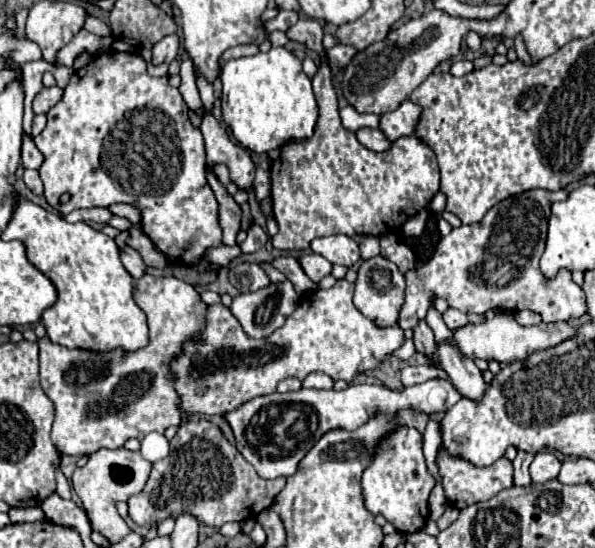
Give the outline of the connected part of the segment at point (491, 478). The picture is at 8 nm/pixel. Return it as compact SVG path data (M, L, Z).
M439 446L435 464L439 468L445 498L449 500L449 504L453 504L459 510L469 504L489 500L497 492L513 486L513 464L505 456L501 460L495 460L491 466L477 466L477 464L469 464L469 460L461 460L461 456L449 456L449 452L445 452L445 448Z

